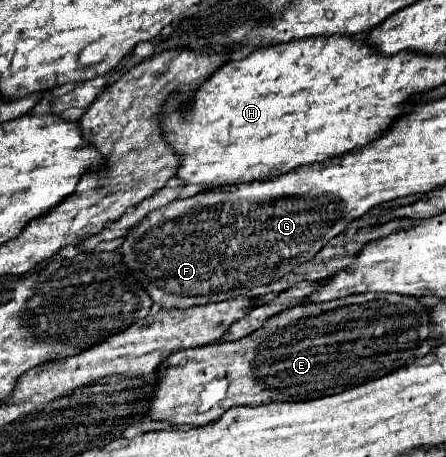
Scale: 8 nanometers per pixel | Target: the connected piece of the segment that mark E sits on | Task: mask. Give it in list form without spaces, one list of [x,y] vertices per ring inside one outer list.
[[[357,294],[321,304],[299,304],[271,316],[259,330],[251,332],[251,336],[229,344],[207,344],[185,350],[187,354],[179,352],[177,356],[169,356],[169,360],[155,372],[159,380],[145,416],[155,422],[177,426],[203,426],[219,420],[223,412],[233,406],[261,406],[331,396],[367,384],[369,380],[381,378],[403,366],[413,356],[413,350],[429,338],[429,324],[427,308],[421,306],[417,298],[399,294]]]

